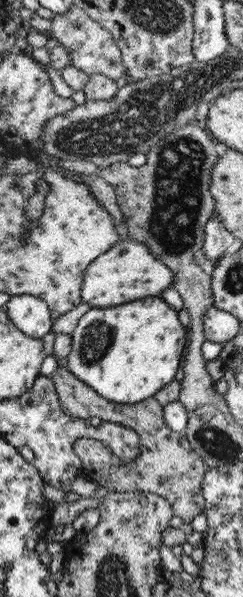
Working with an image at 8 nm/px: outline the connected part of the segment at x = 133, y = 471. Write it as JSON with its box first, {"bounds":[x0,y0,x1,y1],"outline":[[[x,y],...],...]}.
{"bounds":[49,367,207,524],"outline":[[[66,367],[55,368],[49,377],[58,398],[58,403],[63,414],[73,420],[94,420],[97,423],[115,423],[136,432],[139,439],[140,453],[133,462],[121,464],[107,447],[99,440],[83,438],[75,439],[72,445],[73,454],[79,459],[81,475],[86,479],[96,481],[109,492],[149,492],[167,500],[171,505],[173,515],[181,519],[182,524],[190,524],[195,515],[199,515],[203,509],[203,491],[201,491],[201,478],[207,467],[200,461],[199,455],[191,450],[189,441],[181,432],[170,431],[162,417],[162,407],[153,398],[143,399],[143,402],[133,404],[115,404],[99,395],[96,395],[83,381],[79,381]]]}

